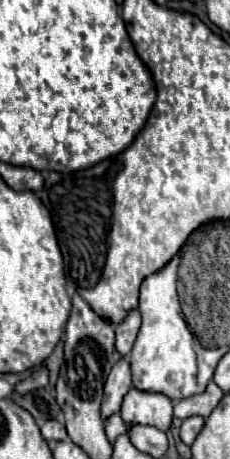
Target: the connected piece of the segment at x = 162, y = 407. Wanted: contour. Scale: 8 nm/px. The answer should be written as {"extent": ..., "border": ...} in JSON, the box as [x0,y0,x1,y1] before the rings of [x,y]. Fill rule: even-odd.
{"extent":[121,388,173,430],"border":[[[131,388],[123,398],[121,418],[125,424],[145,424],[167,430],[173,420],[173,402],[165,394]]]}

